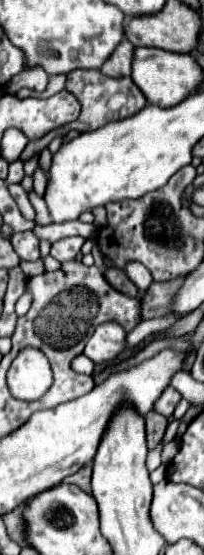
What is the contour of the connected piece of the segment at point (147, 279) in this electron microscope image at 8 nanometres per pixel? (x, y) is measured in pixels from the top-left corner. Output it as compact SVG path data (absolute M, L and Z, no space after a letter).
M128 263L128 265L126 265L126 275L134 281L134 285L136 285L140 291L148 289L150 283L154 281L152 275L150 275L150 271L148 271L146 267L142 267L142 263Z

